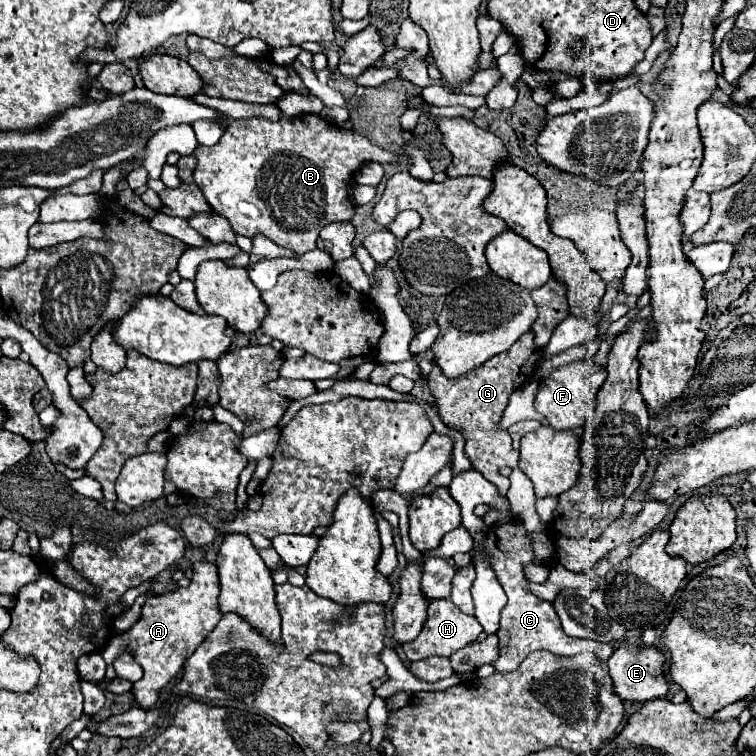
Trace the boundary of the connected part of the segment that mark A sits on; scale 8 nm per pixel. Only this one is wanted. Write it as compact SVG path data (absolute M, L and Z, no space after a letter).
M199 561L194 563L189 586L150 596L142 608L142 618L124 634L112 636L104 650L100 650L100 654L106 664L112 664L118 654L122 654L124 650L132 650L136 662L144 670L144 676L132 684L130 692L134 694L138 708L152 710L152 706L158 702L158 692L182 670L184 662L216 628L220 618L222 614L218 612L218 570L210 562Z

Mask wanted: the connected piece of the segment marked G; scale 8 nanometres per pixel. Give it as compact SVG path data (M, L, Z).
M528 330L518 338L518 342L510 350L490 358L480 368L470 370L460 378L454 380L446 378L438 366L434 366L428 376L428 386L432 396L436 398L438 414L442 422L448 426L462 428L468 434L470 440L466 442L466 454L474 462L474 468L482 472L482 476L488 478L490 482L500 480L498 474L500 468L518 466L518 450L512 448L510 434L506 430L500 430L498 424L504 408L508 406L508 396L536 374L540 360L542 360L542 352L534 344L532 330Z

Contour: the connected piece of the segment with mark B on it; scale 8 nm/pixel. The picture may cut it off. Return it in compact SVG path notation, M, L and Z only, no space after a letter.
M302 114L292 118L282 116L278 122L260 118L234 120L218 144L212 148L198 146L194 154L198 158L198 166L194 170L196 184L200 186L212 210L224 216L236 234L248 238L264 234L274 244L296 254L306 254L316 248L318 234L326 224L346 222L354 216L354 208L348 202L346 184L364 162L396 162L400 158L394 152L374 146L362 134L342 130L340 126L326 122L318 114Z

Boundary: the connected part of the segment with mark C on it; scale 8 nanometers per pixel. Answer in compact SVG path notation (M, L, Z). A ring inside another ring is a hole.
M518 520L496 526L486 536L486 540L482 542L482 548L484 548L486 560L490 562L492 570L500 578L502 588L508 596L508 602L502 608L502 614L500 614L500 630L498 630L500 658L496 660L496 672L516 670L516 666L520 666L520 662L534 650L548 650L556 656L574 656L574 654L580 654L584 650L590 650L590 652L598 654L598 658L602 662L606 662L610 658L610 654L612 654L610 644L600 644L600 642L594 642L594 640L566 636L562 626L560 626L560 620L558 620L558 616L552 608L552 604L532 596L526 590L528 580L524 578L522 568L532 562L534 552L532 552L532 546L530 546L530 534L526 532L526 528Z

